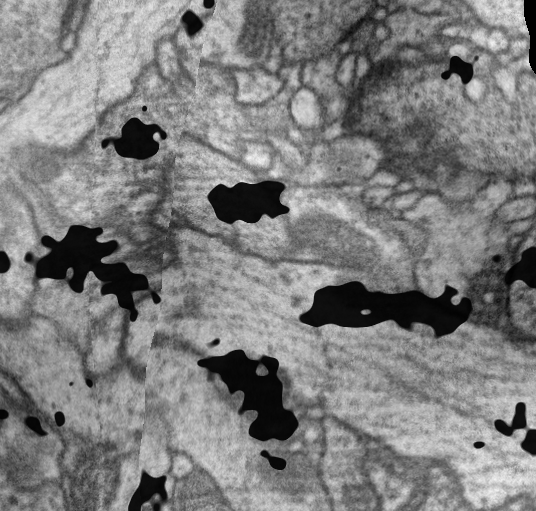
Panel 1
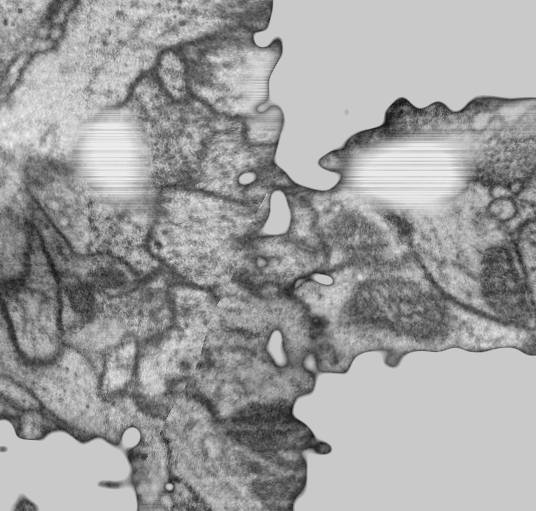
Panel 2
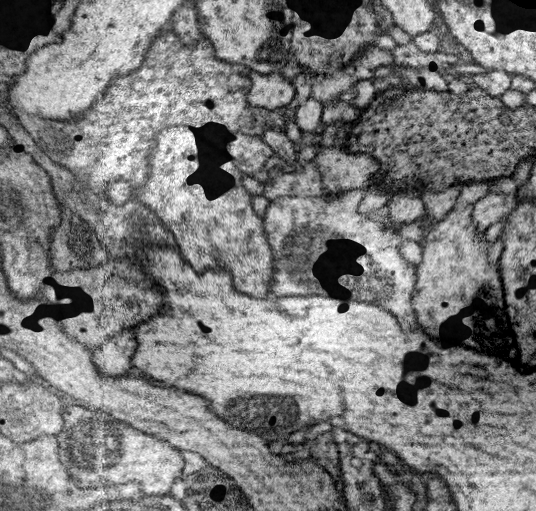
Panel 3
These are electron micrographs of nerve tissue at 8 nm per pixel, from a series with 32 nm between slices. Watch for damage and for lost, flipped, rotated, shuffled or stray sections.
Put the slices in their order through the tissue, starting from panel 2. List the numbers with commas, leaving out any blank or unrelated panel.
2, 1, 3

